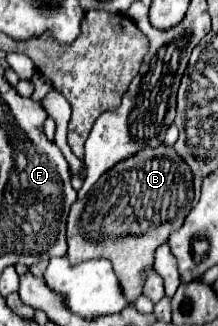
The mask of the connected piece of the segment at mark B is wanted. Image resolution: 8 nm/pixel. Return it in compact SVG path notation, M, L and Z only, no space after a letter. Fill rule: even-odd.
M164 144L146 148L102 174L90 192L72 204L68 214L66 256L72 264L108 258L124 298L134 304L142 294L142 268L154 262L154 250L168 240L170 232L184 224L184 218L192 208L192 198L192 172L176 150Z

